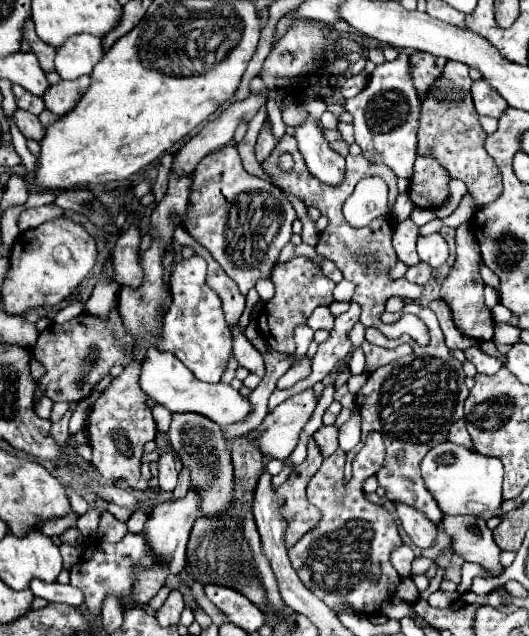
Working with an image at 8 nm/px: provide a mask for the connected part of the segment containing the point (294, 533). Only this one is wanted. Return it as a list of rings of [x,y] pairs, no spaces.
[[[311,437],[307,443],[307,459],[293,469],[293,473],[281,487],[277,487],[279,511],[289,523],[289,529],[285,533],[287,547],[295,545],[309,529],[313,529],[321,521],[321,511],[313,507],[305,497],[305,487],[321,467],[321,461],[323,455],[317,449],[315,439]]]

